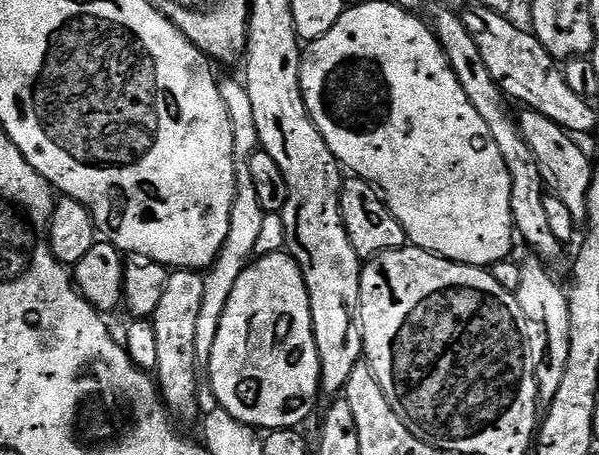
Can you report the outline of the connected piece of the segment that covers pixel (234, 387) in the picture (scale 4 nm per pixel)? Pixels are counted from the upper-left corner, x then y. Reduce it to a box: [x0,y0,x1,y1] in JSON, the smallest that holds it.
[205,254,321,432]

